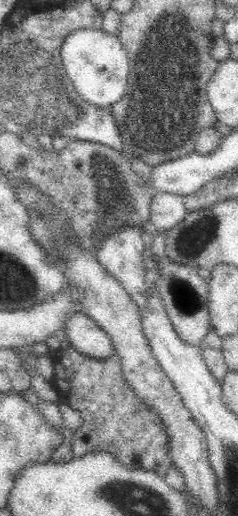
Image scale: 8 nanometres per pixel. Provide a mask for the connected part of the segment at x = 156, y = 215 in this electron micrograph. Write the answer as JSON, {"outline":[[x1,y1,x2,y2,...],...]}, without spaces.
{"outline":[[169,193,155,195,150,208,149,221,155,225,157,230,164,232,181,224,187,214,183,197]]}

